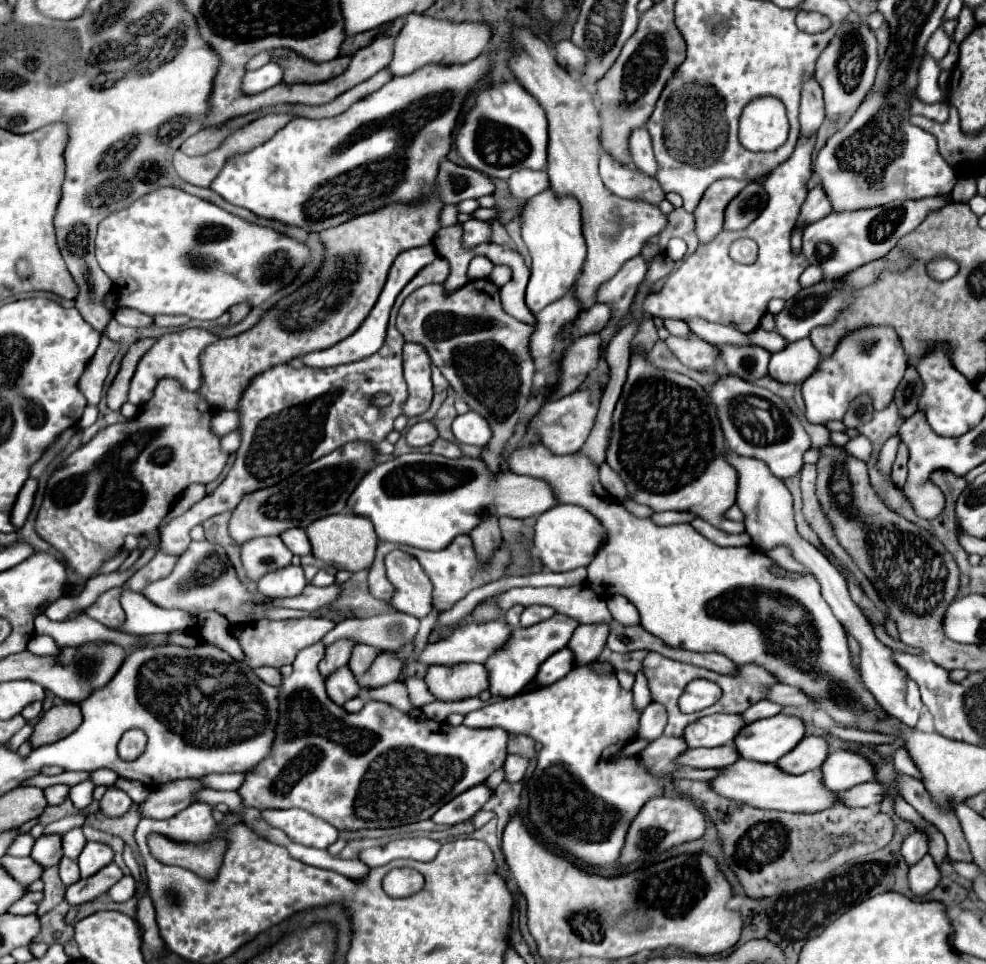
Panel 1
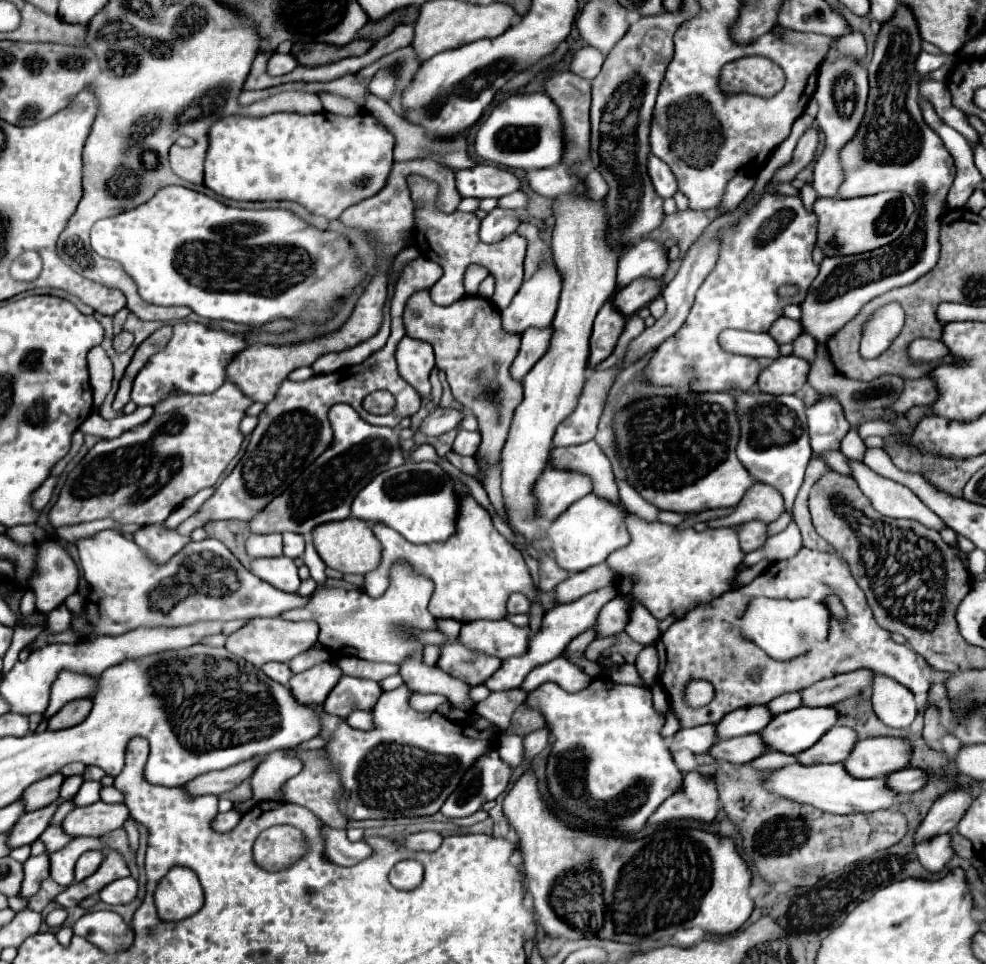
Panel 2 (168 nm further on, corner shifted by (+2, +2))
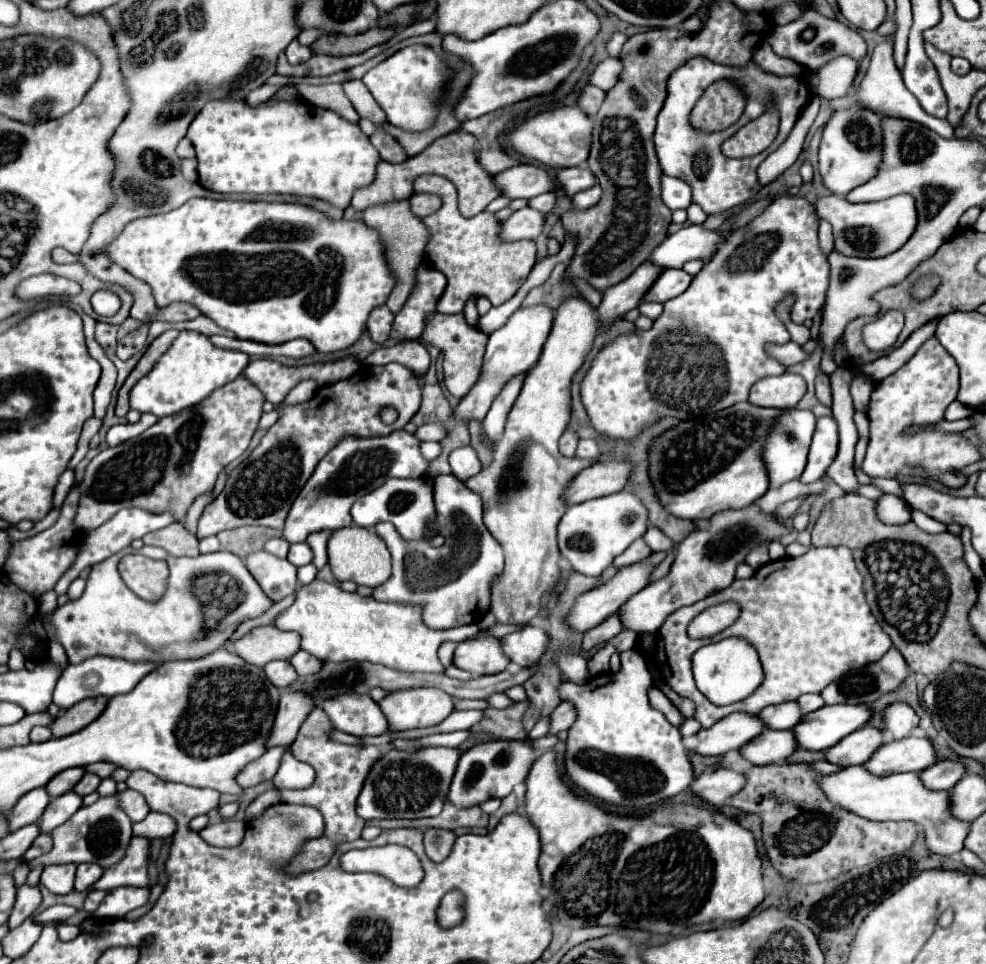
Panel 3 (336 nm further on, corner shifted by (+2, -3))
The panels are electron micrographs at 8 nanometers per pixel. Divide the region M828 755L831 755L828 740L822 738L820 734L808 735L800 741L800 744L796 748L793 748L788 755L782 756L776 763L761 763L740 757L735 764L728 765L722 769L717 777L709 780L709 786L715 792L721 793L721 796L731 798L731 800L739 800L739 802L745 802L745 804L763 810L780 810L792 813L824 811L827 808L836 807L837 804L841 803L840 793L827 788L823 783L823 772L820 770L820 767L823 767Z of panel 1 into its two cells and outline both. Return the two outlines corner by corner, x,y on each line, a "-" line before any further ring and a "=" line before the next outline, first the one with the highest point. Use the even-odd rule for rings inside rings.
820,734
808,735
775,764
786,772
800,774
823,767
828,755
831,755
828,740
822,738
=
740,757
735,764
728,765
712,780
709,786
721,796
739,800
754,808
763,810
780,810
792,813
815,813
841,803
840,793
834,792
823,783
820,769
800,774
789,773
780,769
775,763
761,763

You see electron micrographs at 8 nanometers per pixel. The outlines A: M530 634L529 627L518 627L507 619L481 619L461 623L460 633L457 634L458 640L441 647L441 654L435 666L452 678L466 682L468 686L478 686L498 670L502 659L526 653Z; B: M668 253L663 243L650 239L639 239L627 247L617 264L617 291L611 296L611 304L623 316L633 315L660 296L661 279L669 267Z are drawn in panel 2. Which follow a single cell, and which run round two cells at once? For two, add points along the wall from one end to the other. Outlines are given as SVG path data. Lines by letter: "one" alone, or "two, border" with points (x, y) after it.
A: two, border (456, 642), (469, 649), (494, 655), (501, 659)
B: two, border (659, 278), (657, 276), (654, 278), (639, 277), (627, 285), (618, 288)

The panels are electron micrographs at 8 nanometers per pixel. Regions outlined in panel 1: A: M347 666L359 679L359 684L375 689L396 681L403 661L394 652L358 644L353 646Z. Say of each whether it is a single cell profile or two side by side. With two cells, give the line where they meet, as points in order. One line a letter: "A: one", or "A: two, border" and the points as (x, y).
A: two, border (381, 650), (370, 664), (358, 678)

